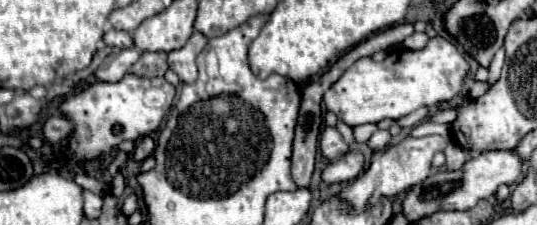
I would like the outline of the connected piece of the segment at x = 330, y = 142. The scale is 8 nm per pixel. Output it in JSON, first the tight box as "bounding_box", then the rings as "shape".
{"bounding_box":[319,127,349,161],"shape":[[[325,127],[323,129],[319,147],[321,147],[323,157],[327,157],[329,161],[335,161],[335,159],[343,157],[349,151],[349,145],[343,141],[341,133],[335,127]]]}

